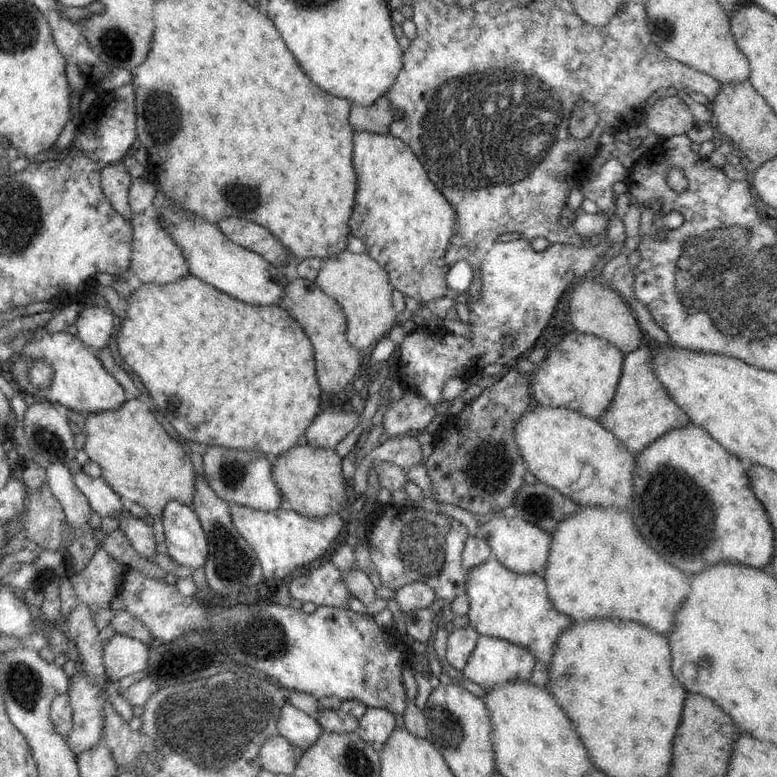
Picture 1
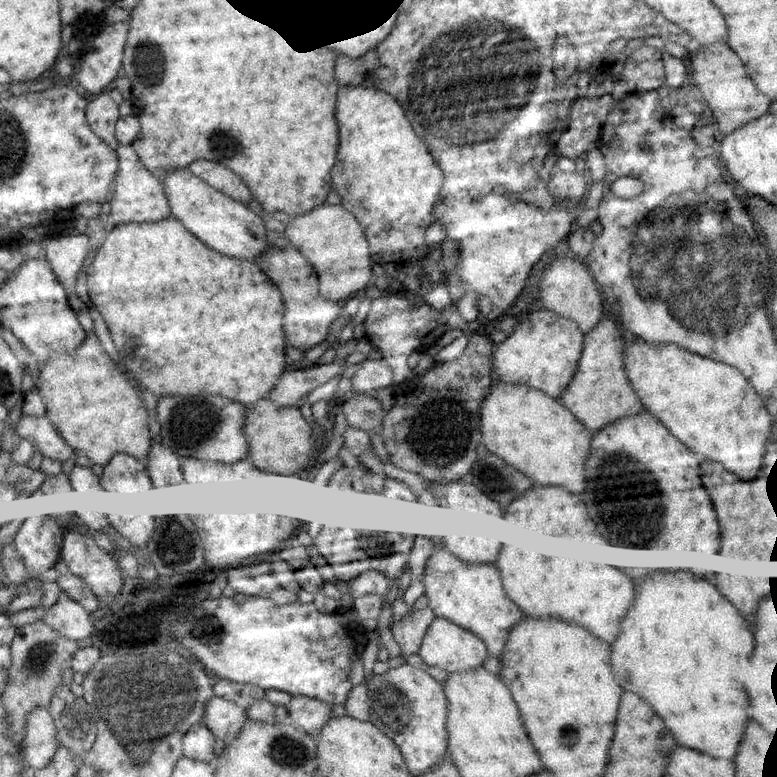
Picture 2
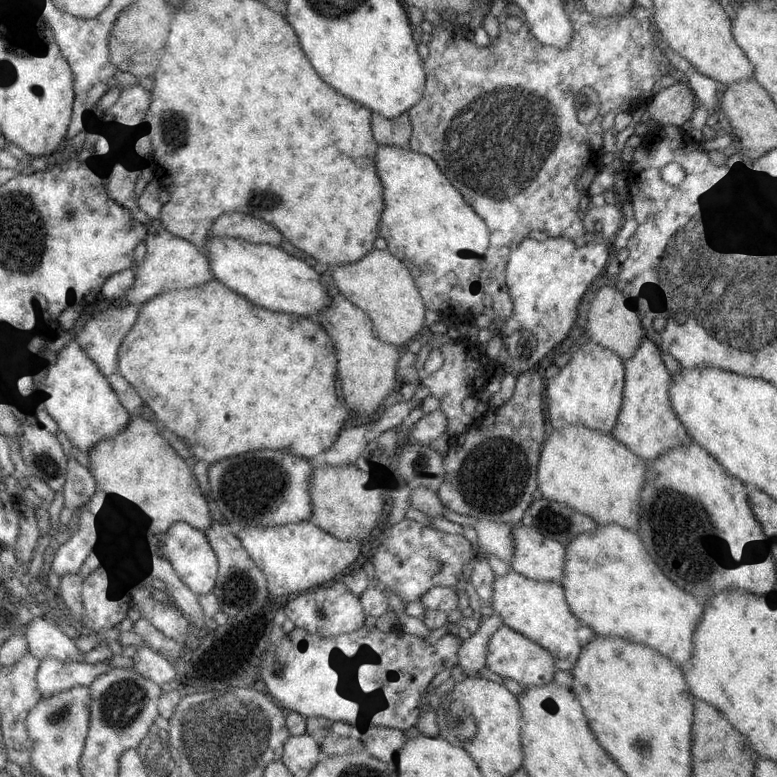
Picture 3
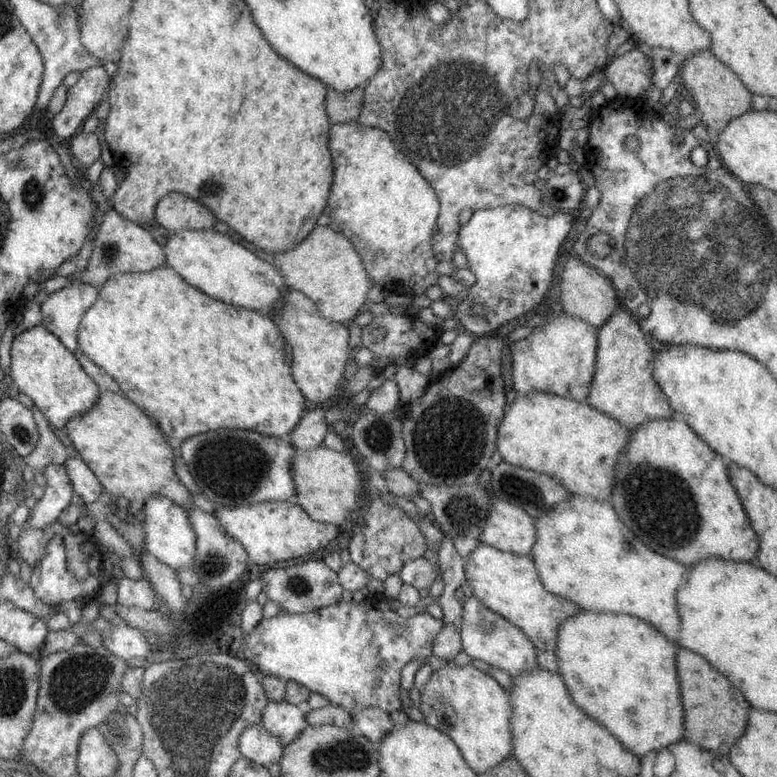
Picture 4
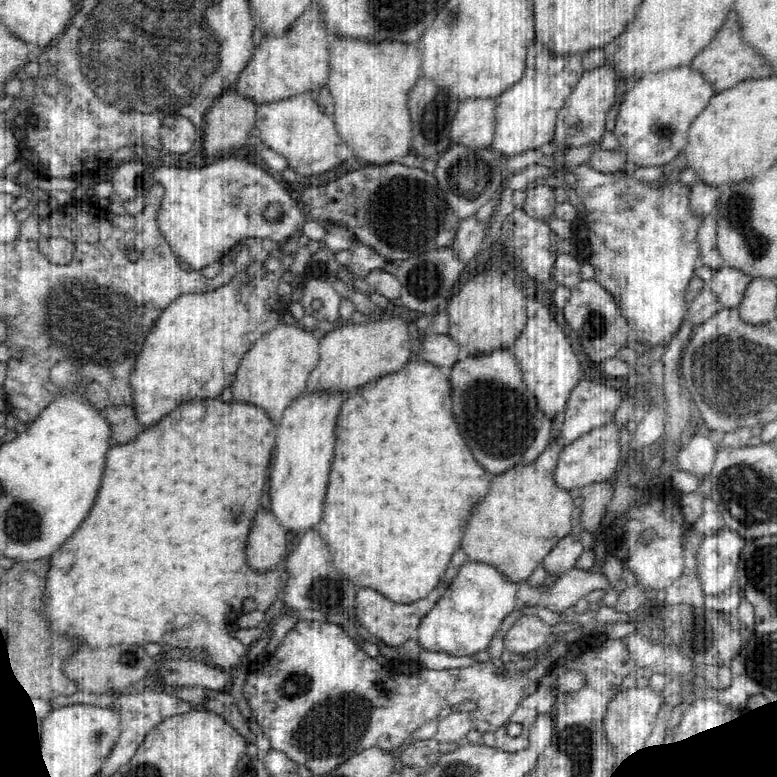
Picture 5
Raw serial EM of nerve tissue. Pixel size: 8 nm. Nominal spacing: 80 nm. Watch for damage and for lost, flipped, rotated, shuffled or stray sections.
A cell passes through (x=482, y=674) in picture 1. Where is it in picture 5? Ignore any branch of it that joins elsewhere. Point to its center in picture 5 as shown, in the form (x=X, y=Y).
(x=582, y=122)

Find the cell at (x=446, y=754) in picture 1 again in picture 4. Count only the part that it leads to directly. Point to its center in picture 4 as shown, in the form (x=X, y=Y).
(x=461, y=702)

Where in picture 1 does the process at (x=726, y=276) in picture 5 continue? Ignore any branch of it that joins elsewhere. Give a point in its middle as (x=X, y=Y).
(x=300, y=729)

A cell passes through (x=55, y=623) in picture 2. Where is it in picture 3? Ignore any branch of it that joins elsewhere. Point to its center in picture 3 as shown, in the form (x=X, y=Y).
(x=151, y=666)

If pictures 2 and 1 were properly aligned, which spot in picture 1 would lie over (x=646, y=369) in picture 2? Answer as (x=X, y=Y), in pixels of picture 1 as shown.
(x=696, y=385)

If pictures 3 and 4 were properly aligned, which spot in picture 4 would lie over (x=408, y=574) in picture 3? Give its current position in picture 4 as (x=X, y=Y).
(x=375, y=549)

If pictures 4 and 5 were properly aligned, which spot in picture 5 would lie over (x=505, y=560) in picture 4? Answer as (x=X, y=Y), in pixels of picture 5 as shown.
(x=503, y=129)

